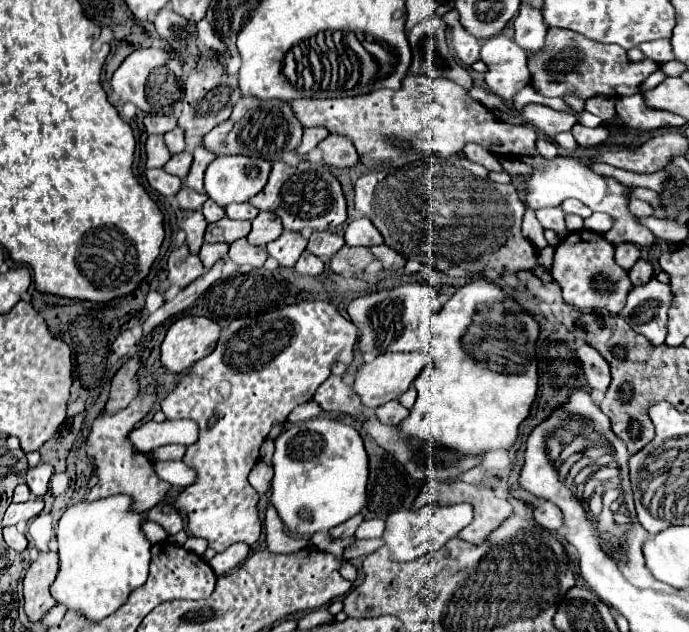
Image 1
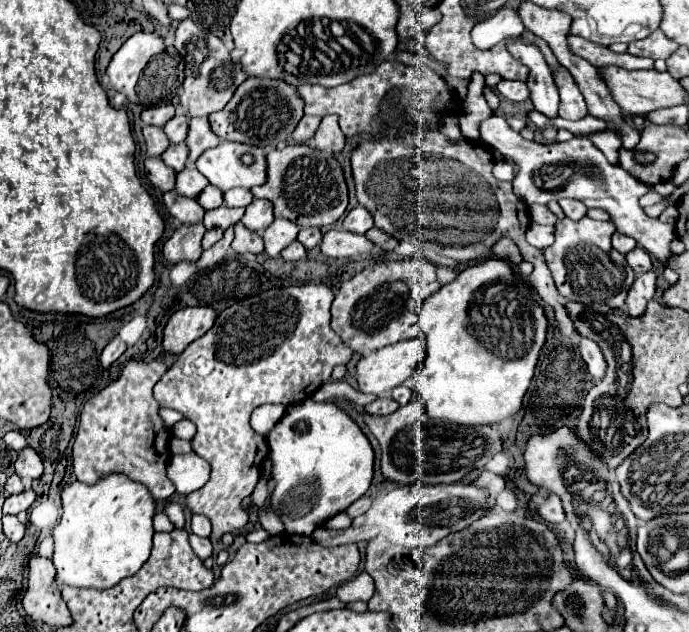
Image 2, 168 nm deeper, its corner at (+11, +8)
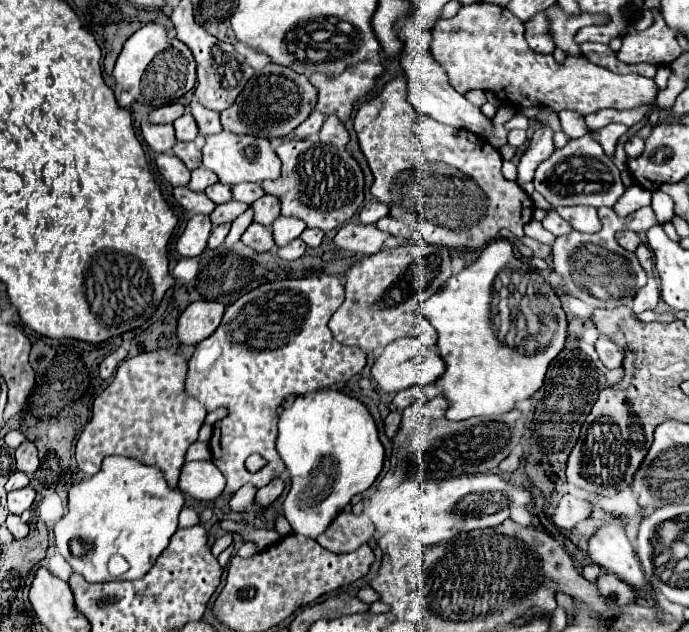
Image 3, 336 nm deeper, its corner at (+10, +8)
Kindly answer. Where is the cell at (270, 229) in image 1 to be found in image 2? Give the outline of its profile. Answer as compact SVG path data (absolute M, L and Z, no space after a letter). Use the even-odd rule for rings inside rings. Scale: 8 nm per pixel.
M254 199L242 217L242 223L252 231L264 231L274 221L272 203L266 199Z

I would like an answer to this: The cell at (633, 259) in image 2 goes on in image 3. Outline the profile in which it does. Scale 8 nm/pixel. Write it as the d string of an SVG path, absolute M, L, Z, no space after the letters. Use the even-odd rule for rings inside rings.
M641 243L641 245L637 247L635 255L637 255L641 267L643 267L647 273L653 273L653 255L651 255L651 251L649 251L649 247L647 247L645 243Z

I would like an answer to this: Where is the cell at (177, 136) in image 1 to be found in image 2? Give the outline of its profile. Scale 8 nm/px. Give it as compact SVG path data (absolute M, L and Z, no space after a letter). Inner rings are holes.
M174 115L166 125L164 131L170 139L170 143L182 143L188 135L188 117L186 115Z

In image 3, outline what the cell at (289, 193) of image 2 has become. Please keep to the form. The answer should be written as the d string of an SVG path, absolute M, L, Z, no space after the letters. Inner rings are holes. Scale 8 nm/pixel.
M285 139L275 153L281 159L281 177L263 181L261 187L281 201L283 217L297 217L305 221L307 227L329 231L341 227L357 213L363 203L365 181L357 161L345 149L313 143L309 139Z

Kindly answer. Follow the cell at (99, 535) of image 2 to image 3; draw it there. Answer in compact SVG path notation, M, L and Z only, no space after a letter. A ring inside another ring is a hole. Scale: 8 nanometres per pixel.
M113 455L103 461L103 467L97 475L85 477L81 483L69 489L69 513L53 527L55 545L57 545L57 551L71 565L73 573L83 575L83 579L89 583L113 579L107 571L107 561L111 555L117 555L117 553L123 555L125 561L129 563L129 571L123 573L121 579L135 581L135 579L141 579L153 567L155 559L167 547L169 537L173 535L173 531L177 531L177 515L181 507L183 507L183 493L179 489L169 489L161 471L147 467L135 459Z

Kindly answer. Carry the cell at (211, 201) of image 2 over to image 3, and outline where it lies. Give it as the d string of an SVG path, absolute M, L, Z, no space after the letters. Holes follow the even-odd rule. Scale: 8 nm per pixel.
M215 183L215 185L211 185L211 187L205 189L205 195L207 195L215 205L221 205L221 203L231 201L231 187L229 187L229 185L223 185L223 183Z

